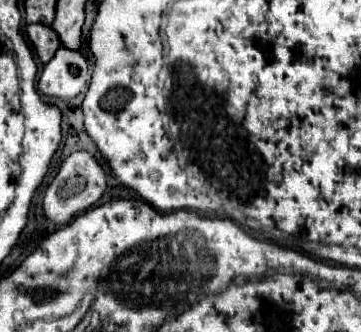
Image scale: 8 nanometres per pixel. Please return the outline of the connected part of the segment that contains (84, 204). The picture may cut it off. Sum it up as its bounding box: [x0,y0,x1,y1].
[43,150,107,224]

